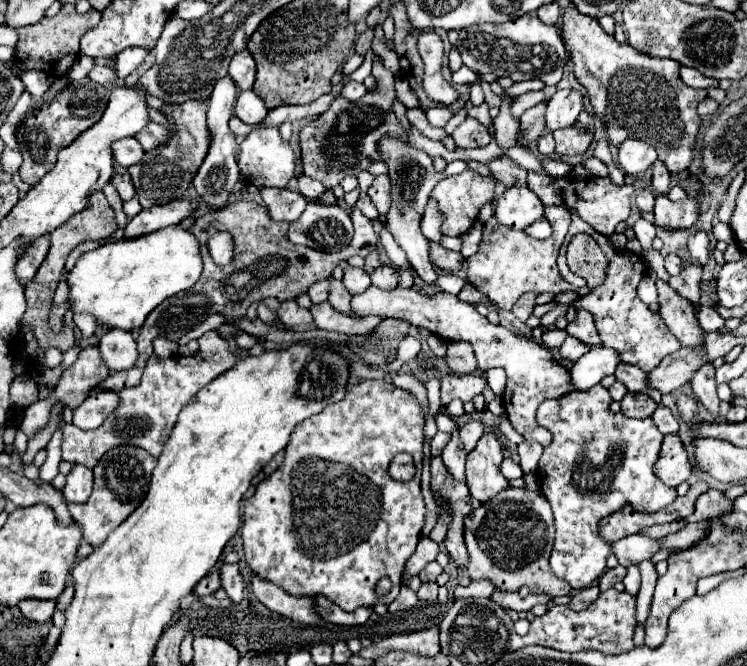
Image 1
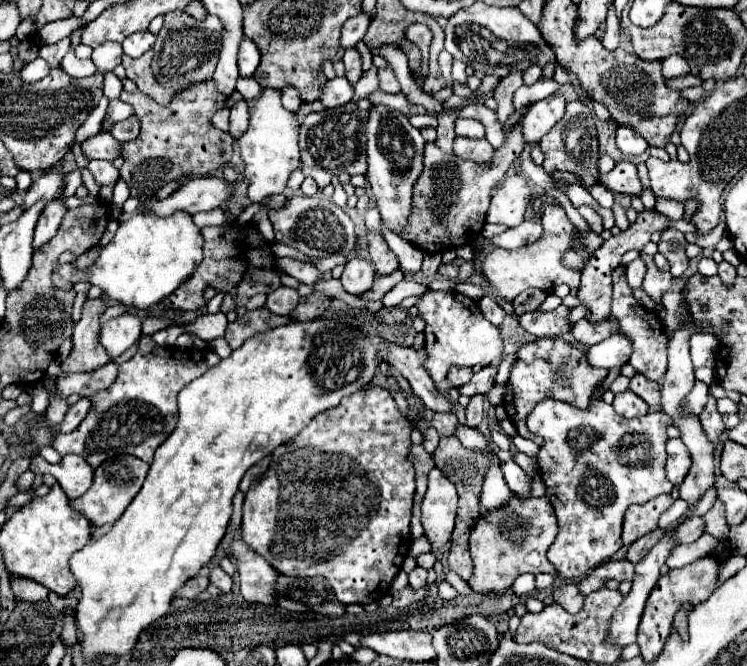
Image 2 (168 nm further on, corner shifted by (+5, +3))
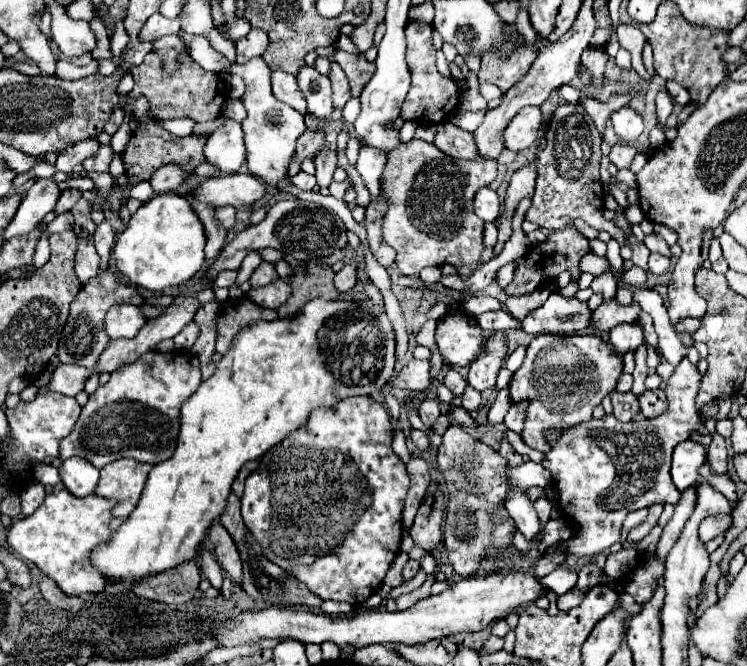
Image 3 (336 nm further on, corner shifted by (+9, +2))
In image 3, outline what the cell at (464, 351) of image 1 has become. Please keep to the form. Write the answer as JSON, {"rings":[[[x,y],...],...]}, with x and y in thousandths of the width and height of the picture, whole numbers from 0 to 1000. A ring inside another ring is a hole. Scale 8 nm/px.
{"rings":[[[606,553],[598,556],[598,562],[593,568],[593,577],[598,583],[604,583],[609,589],[609,595],[617,595],[622,589],[622,583],[625,583],[625,571],[612,556],[606,556]]]}

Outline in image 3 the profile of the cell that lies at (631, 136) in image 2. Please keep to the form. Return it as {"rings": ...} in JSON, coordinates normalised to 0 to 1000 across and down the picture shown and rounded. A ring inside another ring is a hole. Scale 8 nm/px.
{"rings":[[[834,159],[831,165],[821,168],[821,171],[818,171],[818,183],[821,183],[821,192],[823,192],[829,210],[831,210],[831,213],[839,213],[839,216],[853,213],[853,207],[855,207],[858,198],[861,198],[858,171],[850,168],[850,165],[842,162],[842,159]]]}

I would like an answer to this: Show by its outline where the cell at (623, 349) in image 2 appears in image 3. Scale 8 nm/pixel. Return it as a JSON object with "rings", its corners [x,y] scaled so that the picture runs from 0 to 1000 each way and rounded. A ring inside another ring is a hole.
{"rings":[[[855,483],[823,489],[815,502],[815,517],[821,520],[823,532],[829,532],[829,535],[850,526],[853,520],[858,520],[858,514],[861,514],[861,495],[858,495]]]}

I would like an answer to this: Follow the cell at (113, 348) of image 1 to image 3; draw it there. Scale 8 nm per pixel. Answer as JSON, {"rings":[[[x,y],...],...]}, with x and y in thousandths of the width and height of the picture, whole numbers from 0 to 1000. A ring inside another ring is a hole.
{"rings":[[[157,456],[141,474],[141,498],[149,511],[157,508],[181,508],[181,502],[191,492],[194,474],[178,456]]]}

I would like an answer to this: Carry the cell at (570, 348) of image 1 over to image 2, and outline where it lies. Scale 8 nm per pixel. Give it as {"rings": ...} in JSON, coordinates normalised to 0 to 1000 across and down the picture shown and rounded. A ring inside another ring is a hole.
{"rings":[[[778,479],[770,485],[767,494],[767,512],[780,521],[791,521],[797,515],[805,515],[807,509],[818,506],[821,500],[829,497],[826,482],[802,482],[802,485],[788,485],[786,479]]]}

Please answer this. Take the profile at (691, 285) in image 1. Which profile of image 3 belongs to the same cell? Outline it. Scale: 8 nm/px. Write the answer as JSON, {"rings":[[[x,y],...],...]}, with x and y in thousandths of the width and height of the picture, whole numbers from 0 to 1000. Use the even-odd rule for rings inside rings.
{"rings":[[[871,351],[871,354],[866,354],[866,357],[863,357],[863,369],[866,369],[871,378],[882,378],[882,381],[898,387],[898,375],[896,375],[893,363],[890,363],[882,351]]]}

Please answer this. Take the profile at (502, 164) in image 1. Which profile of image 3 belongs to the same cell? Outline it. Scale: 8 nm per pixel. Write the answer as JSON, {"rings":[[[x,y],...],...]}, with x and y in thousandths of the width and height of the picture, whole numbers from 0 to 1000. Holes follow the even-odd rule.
{"rings":[[[601,180],[585,186],[585,204],[580,216],[588,219],[588,225],[593,225],[604,237],[617,237],[617,240],[641,237],[641,222],[636,219],[633,201],[606,189]]]}

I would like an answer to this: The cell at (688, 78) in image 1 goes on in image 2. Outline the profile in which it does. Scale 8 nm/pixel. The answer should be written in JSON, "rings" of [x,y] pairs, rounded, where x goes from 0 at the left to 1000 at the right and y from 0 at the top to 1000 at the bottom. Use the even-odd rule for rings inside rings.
{"rings":[[[898,83],[893,89],[885,92],[885,110],[890,119],[896,116],[909,116],[909,113],[917,113],[922,104],[920,104],[920,92],[914,92],[909,83]]]}

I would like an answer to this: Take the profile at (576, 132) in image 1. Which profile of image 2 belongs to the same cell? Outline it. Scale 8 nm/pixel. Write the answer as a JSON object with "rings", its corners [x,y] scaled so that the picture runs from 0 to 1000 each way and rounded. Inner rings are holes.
{"rings":[[[764,152],[759,155],[759,164],[756,164],[756,173],[754,173],[754,182],[748,182],[743,188],[743,194],[738,194],[738,200],[732,200],[727,209],[724,209],[724,227],[730,233],[730,242],[727,242],[727,254],[730,260],[740,269],[743,281],[748,284],[756,284],[762,281],[759,272],[743,266],[743,260],[767,260],[770,266],[775,266],[780,284],[791,284],[794,278],[799,278],[799,242],[802,242],[802,212],[799,212],[799,188],[797,188],[797,176],[794,170],[788,167],[788,161],[778,152]],[[756,209],[770,209],[764,212],[764,227],[756,224]]]}

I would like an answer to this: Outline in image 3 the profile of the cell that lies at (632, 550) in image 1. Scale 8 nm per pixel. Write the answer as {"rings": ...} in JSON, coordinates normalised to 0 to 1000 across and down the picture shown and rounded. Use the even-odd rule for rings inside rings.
{"rings":[[[973,772],[944,778],[938,784],[938,790],[936,790],[936,811],[938,814],[949,814],[960,802],[968,802],[976,793],[976,787],[979,787],[979,775],[973,775]]]}

